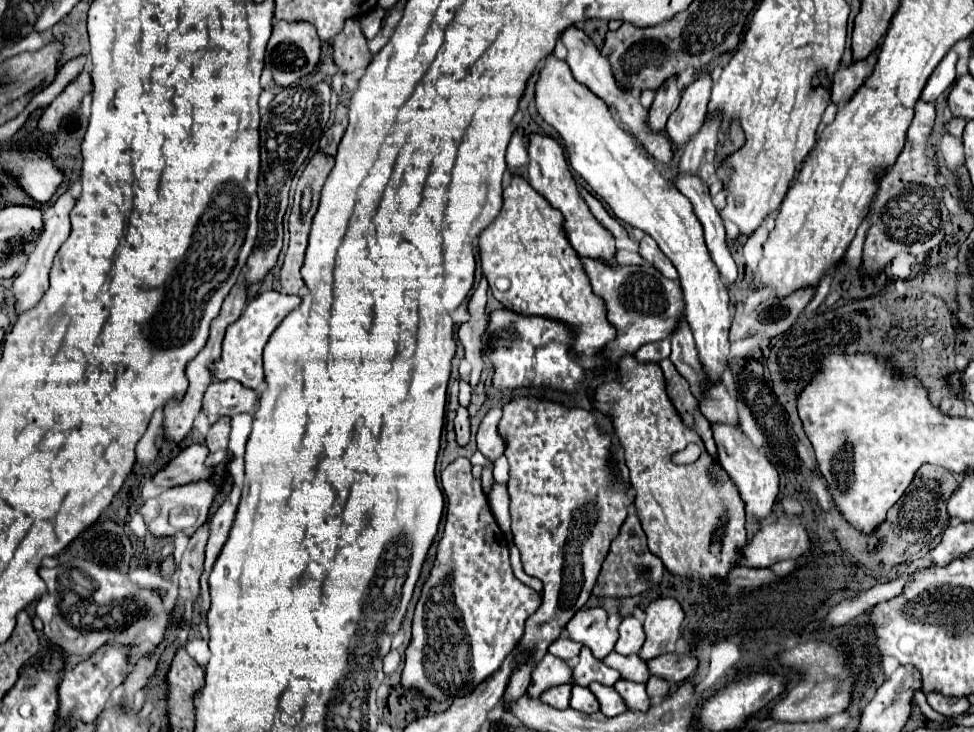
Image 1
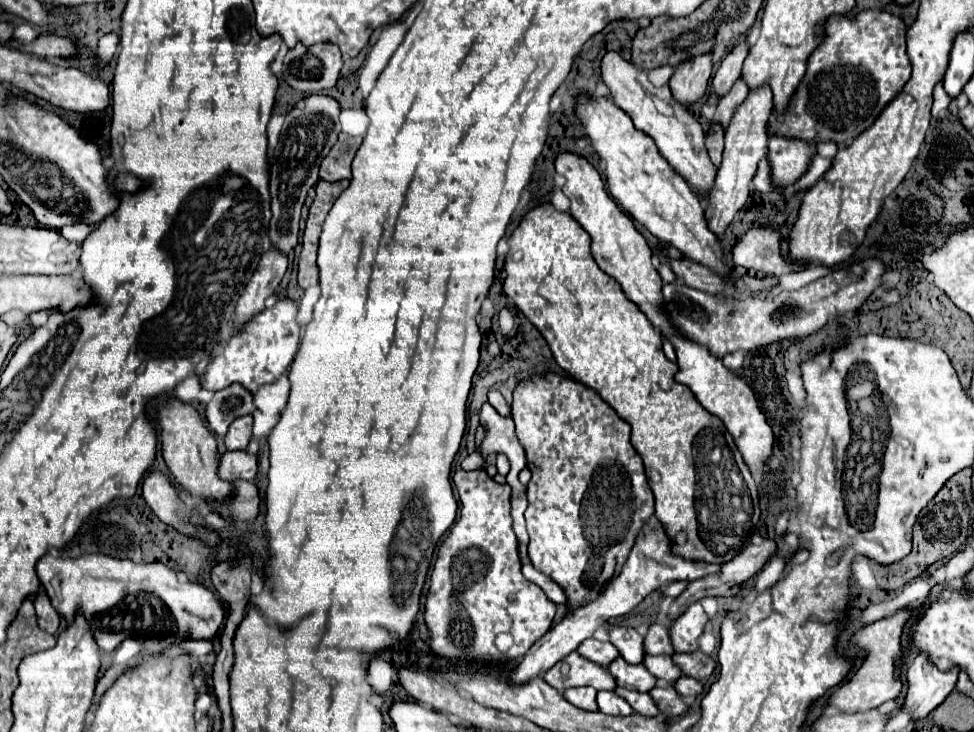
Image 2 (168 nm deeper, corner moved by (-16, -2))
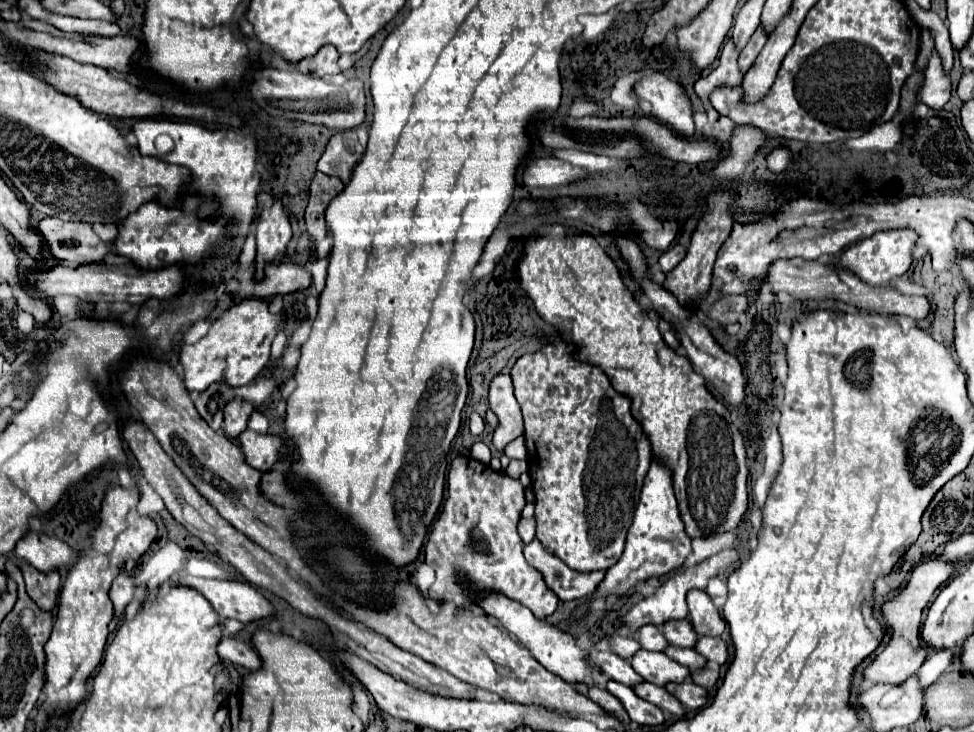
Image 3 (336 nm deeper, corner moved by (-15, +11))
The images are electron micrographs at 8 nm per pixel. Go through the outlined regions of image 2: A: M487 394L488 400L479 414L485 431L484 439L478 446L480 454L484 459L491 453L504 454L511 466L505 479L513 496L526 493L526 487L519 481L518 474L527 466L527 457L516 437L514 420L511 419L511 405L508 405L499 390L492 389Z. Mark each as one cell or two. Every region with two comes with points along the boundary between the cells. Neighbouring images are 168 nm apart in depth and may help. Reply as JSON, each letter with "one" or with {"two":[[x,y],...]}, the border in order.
{"A":{"two":[[487,402],[500,414],[510,417]]}}

